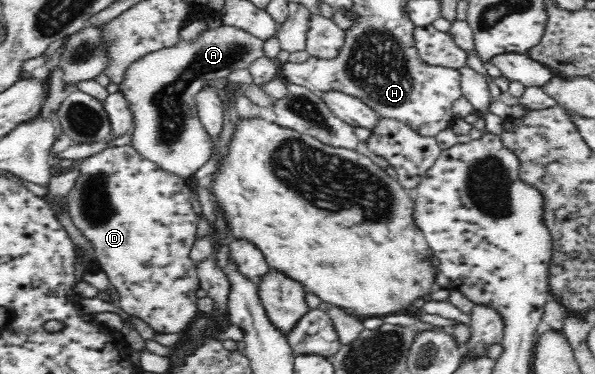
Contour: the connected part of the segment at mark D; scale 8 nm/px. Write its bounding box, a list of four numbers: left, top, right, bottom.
[66,144,200,334]

